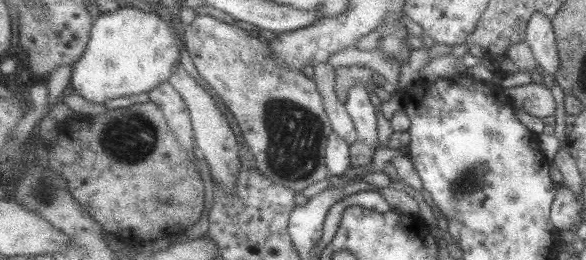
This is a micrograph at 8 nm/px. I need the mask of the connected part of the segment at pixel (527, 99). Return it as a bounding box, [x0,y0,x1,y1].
[506,82,555,119]

